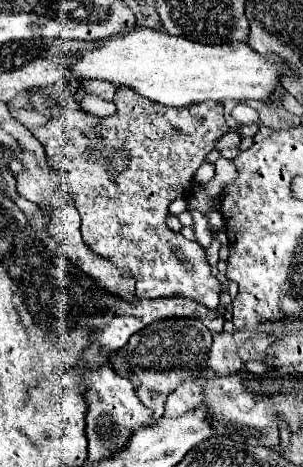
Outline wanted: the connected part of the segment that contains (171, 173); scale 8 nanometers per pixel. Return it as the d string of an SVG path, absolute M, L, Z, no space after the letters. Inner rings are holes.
M118 89L114 95L114 105L116 105L114 115L98 119L86 115L86 111L80 109L74 97L60 95L56 99L56 117L46 125L34 129L34 137L46 149L50 167L56 173L60 173L66 181L60 189L64 189L74 199L74 205L82 217L82 239L86 247L114 265L129 265L136 280L135 296L138 299L188 297L198 301L200 305L206 305L208 309L218 309L220 281L212 275L204 249L198 243L188 241L180 233L172 233L166 227L166 215L168 215L168 205L174 199L186 197L186 193L192 191L190 181L196 169L204 163L204 157L214 149L214 143L228 131L222 105L216 101L208 101L208 103L170 109L166 105L142 99L130 89ZM114 147L122 147L128 151L130 165L122 175L110 179L104 169L104 161ZM172 247L186 247L186 255L194 257L194 271L188 269L176 257Z

